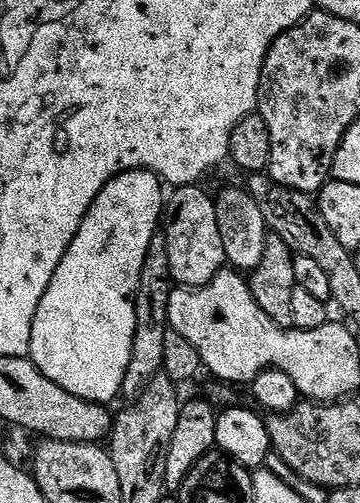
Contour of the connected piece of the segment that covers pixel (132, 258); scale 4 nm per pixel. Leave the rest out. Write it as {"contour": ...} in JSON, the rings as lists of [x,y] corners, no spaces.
{"contour":[[[142,169],[116,175],[99,197],[95,197],[87,217],[83,217],[83,225],[79,225],[79,233],[75,233],[75,241],[71,241],[59,269],[55,269],[51,285],[47,293],[43,293],[43,301],[39,301],[28,358],[48,379],[55,381],[55,385],[80,399],[109,405],[113,398],[121,395],[135,337],[133,297],[137,294],[143,261],[154,235],[158,234],[167,202],[166,192],[161,192],[161,187],[163,180],[154,171]]]}

